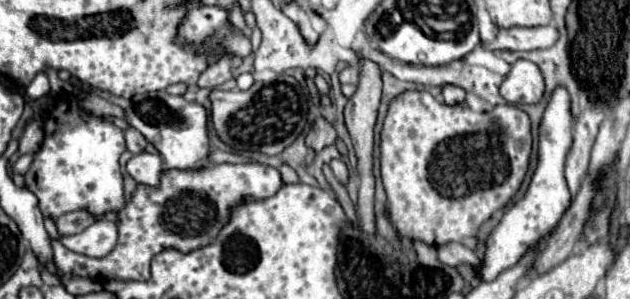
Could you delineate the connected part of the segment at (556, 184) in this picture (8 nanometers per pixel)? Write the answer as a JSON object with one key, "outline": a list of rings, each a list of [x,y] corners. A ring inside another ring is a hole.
{"outline":[[[557,88],[549,100],[545,114],[543,114],[541,136],[539,136],[539,164],[537,164],[535,174],[531,178],[529,190],[523,200],[513,204],[503,214],[499,226],[487,238],[485,262],[479,268],[479,276],[487,282],[495,280],[499,276],[499,272],[503,272],[505,268],[517,264],[517,260],[525,254],[525,250],[529,246],[533,246],[541,236],[545,236],[547,232],[551,232],[559,224],[561,216],[565,214],[565,210],[571,204],[571,196],[569,196],[565,176],[563,176],[565,156],[567,156],[567,152],[571,148],[571,140],[573,140],[569,106],[571,106],[569,94],[563,88]]]}

